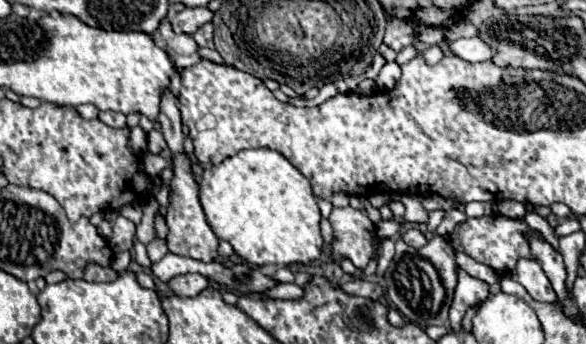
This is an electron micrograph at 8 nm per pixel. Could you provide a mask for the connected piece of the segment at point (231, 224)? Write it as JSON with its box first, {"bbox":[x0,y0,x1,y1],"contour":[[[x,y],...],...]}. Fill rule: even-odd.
{"bbox":[200,148,322,266],"contour":[[[256,148],[256,150],[240,150],[238,154],[226,158],[222,164],[206,168],[200,178],[200,204],[204,208],[206,220],[212,232],[230,242],[234,252],[250,264],[266,266],[266,264],[308,264],[316,260],[322,252],[322,236],[320,236],[320,210],[316,204],[316,196],[310,190],[310,182],[278,152]]]}

